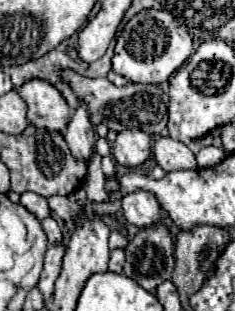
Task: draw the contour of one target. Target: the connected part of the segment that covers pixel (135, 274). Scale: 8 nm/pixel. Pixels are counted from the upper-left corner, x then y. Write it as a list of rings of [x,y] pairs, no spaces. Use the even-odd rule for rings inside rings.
[[[164,223],[140,229],[126,245],[124,275],[154,293],[174,271],[174,237]]]

